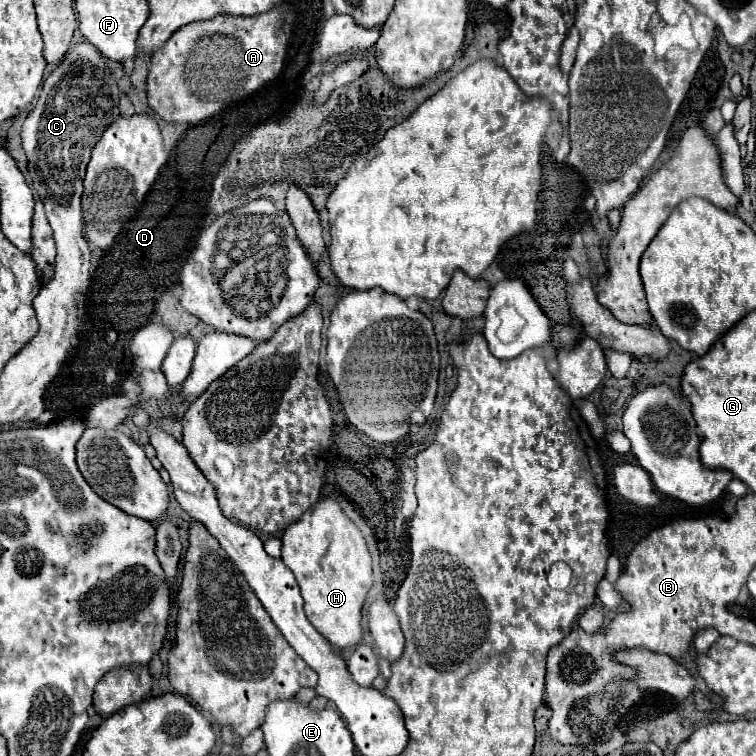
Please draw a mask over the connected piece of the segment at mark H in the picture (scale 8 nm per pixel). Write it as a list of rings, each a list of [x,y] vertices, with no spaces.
[[[332,498],[318,500],[282,536],[282,560],[294,572],[312,626],[338,650],[362,642],[362,606],[372,588],[372,558],[364,536]]]

